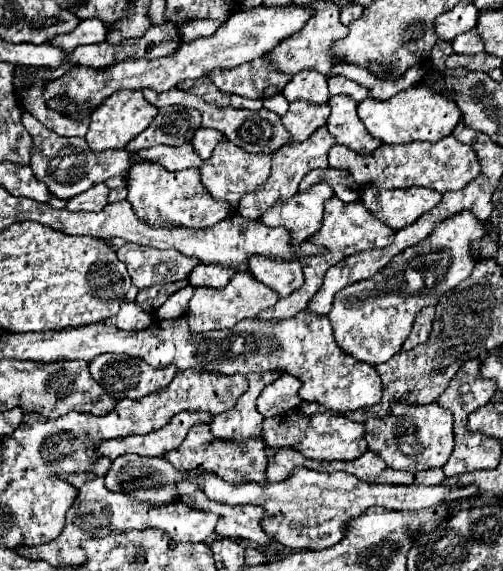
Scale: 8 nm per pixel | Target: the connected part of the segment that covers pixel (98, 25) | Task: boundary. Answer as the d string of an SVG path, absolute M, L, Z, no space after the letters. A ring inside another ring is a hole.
M88 18L88 20L82 20L74 32L70 32L66 36L60 36L58 40L50 40L50 44L58 44L60 48L66 48L70 52L70 48L76 48L80 44L104 42L108 32L110 32L110 28L102 20Z

